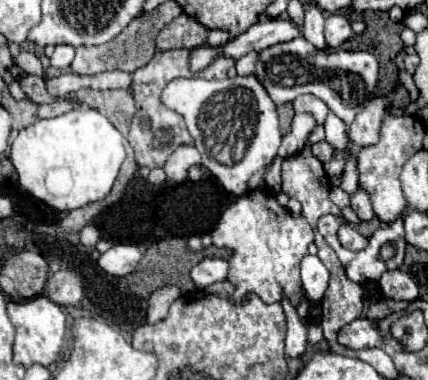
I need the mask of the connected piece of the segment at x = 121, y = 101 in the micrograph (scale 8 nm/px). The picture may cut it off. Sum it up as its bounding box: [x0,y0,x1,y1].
[70,88,136,136]

